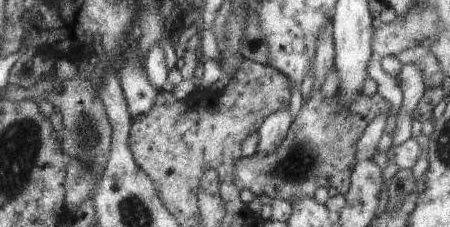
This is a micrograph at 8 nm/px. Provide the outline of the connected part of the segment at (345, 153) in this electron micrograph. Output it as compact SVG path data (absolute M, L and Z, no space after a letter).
M313 89L292 121L286 138L272 154L253 154L248 158L240 158L234 164L234 184L240 192L250 190L256 196L266 194L270 198L282 198L289 203L304 196L313 198L318 188L333 187L339 194L345 195L357 164L358 140L376 116L392 112L392 104L378 93L373 96L360 93L352 106L346 108L340 92L332 98L324 98L320 89Z

